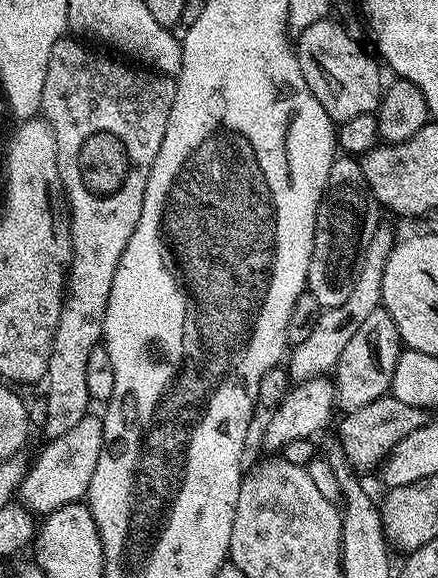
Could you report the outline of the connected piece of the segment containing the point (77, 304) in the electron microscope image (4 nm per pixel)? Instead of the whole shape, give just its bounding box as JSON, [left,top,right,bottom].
[40,40,176,440]

